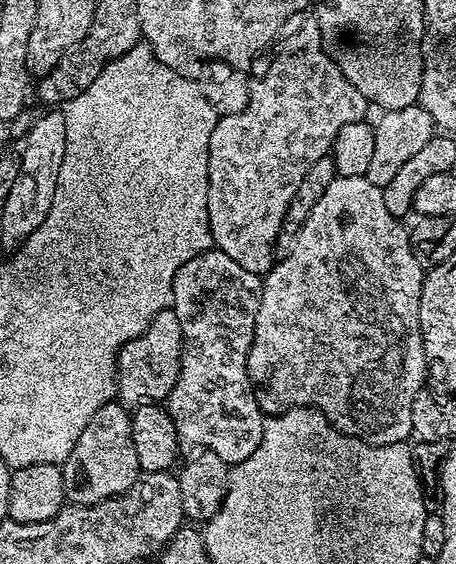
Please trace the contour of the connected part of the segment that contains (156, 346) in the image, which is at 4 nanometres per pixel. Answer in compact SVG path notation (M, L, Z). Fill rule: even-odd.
M175 309L158 312L154 320L134 340L130 340L116 357L116 392L120 405L129 408L145 406L148 402L163 403L171 392L180 371L182 356L182 324L178 324Z

